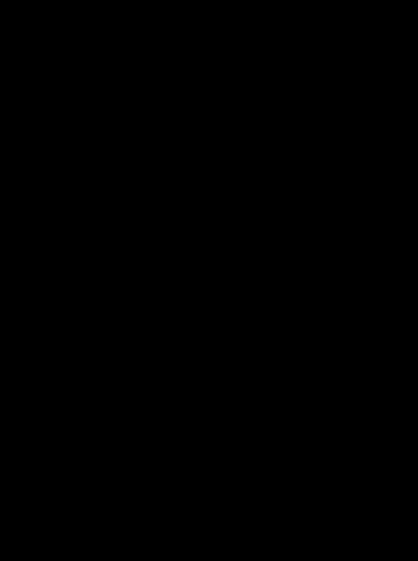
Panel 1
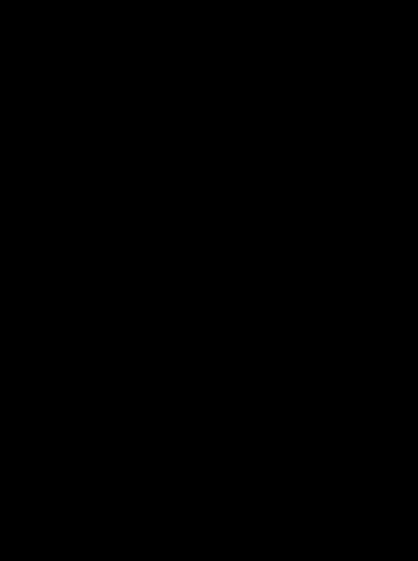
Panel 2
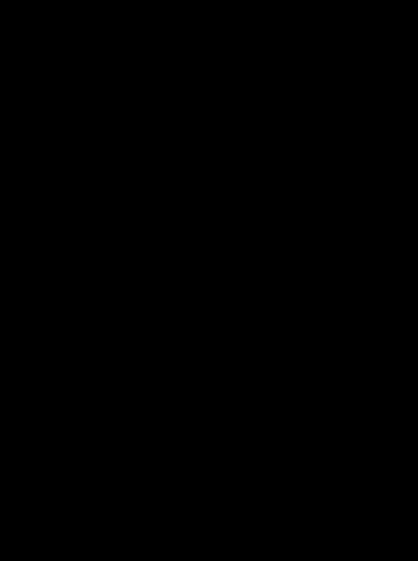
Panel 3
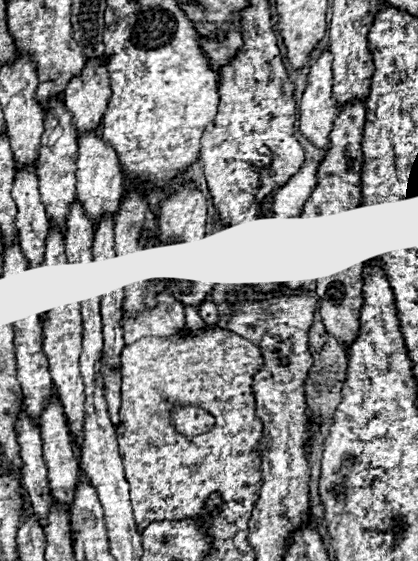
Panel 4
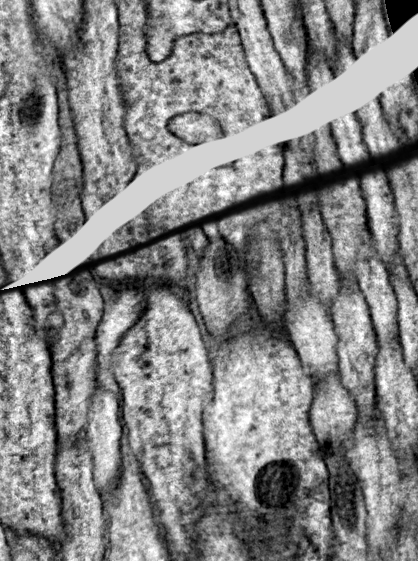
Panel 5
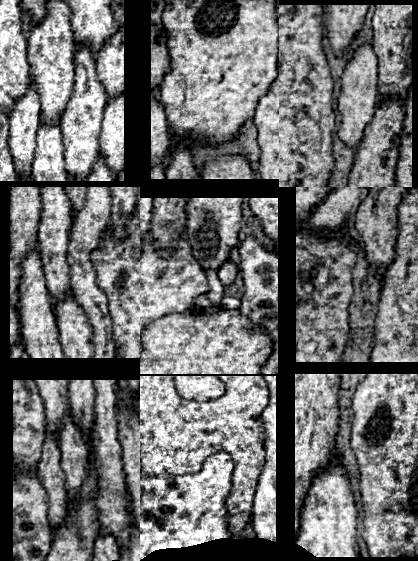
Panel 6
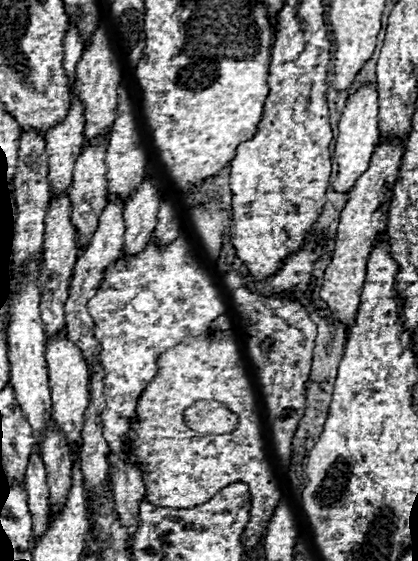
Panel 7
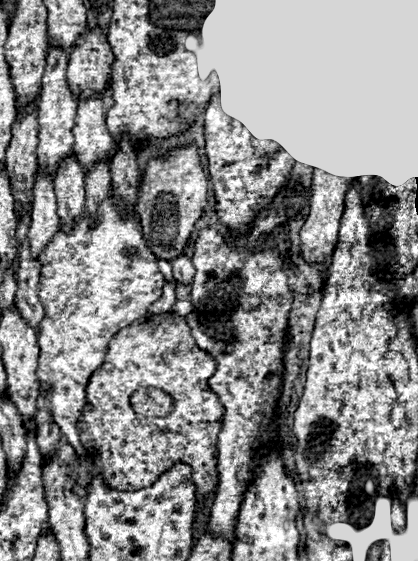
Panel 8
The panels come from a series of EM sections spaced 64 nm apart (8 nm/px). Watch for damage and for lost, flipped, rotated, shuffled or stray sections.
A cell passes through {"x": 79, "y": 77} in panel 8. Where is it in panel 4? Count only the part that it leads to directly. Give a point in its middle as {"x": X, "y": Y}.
{"x": 87, "y": 97}

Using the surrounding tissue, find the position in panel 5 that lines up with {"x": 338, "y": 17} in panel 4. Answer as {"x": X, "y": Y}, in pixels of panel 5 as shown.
{"x": 93, "y": 516}

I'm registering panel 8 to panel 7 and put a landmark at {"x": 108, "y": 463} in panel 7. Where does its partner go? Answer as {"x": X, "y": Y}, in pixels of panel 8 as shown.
{"x": 61, "y": 445}

